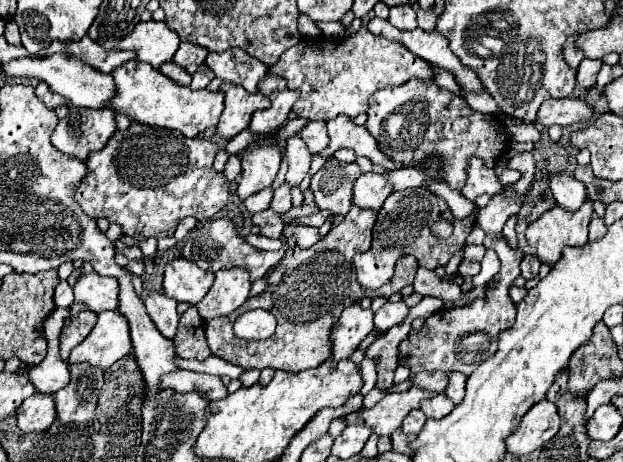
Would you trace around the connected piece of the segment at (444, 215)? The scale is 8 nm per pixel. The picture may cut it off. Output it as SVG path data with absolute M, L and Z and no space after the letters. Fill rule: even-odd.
M406 188L402 192L392 192L384 206L378 212L378 220L372 232L372 246L368 252L356 254L354 256L354 266L358 274L358 282L366 290L374 290L376 282L384 284L392 278L394 264L398 258L412 254L418 260L418 266L434 270L438 266L446 266L446 262L466 244L466 238L472 230L474 218L464 218L464 220L454 220L446 202L438 198L436 194L428 192L426 188ZM448 220L454 226L454 232L450 238L438 238L430 232L432 224Z

